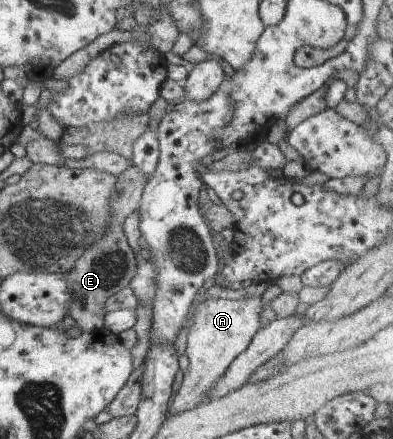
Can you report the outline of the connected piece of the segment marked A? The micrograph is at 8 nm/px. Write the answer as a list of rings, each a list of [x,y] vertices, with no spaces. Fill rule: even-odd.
[[[208,297],[196,307],[187,338],[187,371],[184,373],[181,388],[168,409],[168,417],[192,410],[209,401],[208,394],[212,387],[233,360],[247,349],[254,333],[263,326],[260,322],[262,307],[261,297],[239,300]]]

